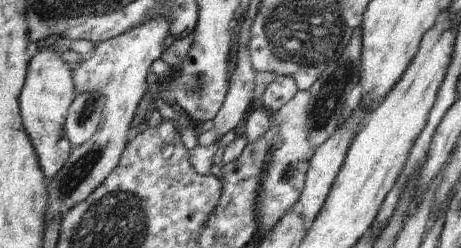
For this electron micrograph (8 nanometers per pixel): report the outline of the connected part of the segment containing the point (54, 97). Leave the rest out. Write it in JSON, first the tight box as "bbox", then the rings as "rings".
{"bbox":[19,46,77,178],"rings":[[[38,46],[37,52],[29,59],[24,86],[19,96],[24,130],[30,136],[46,178],[54,178],[58,174],[74,147],[64,130],[68,108],[77,94],[72,76],[73,69],[68,62],[62,60],[62,54],[53,50],[51,46]]]}

